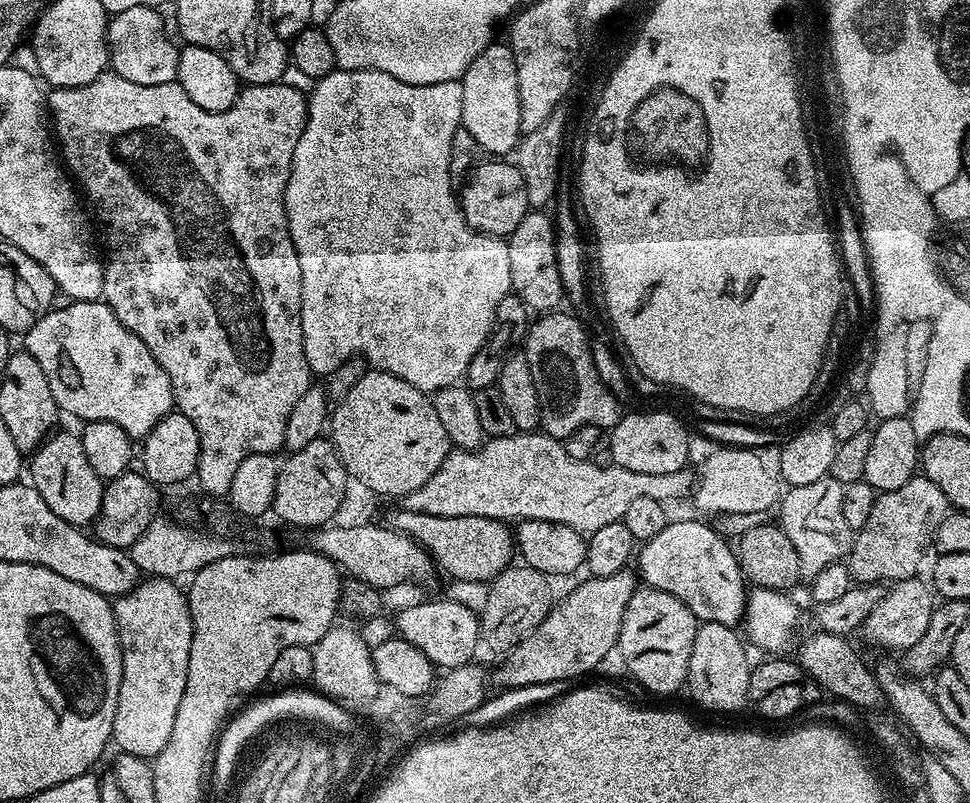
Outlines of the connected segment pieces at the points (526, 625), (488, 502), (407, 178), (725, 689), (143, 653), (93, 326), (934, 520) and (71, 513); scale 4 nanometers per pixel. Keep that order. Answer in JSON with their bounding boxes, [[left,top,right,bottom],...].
[[478,566,554,654],[402,431,694,534],[284,68,512,394],[687,622,753,712],[112,578,192,760],[22,300,174,438],[846,474,950,585],[26,430,105,529]]

